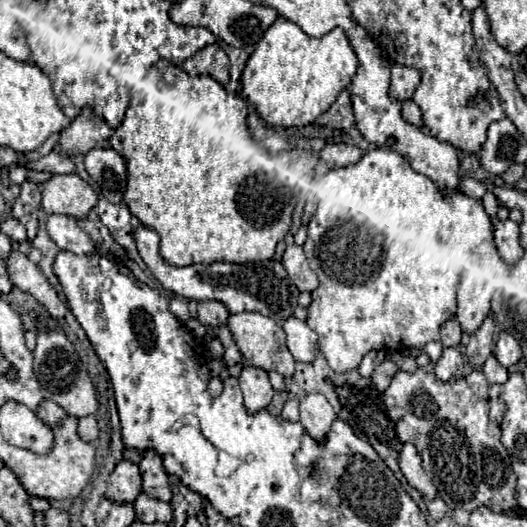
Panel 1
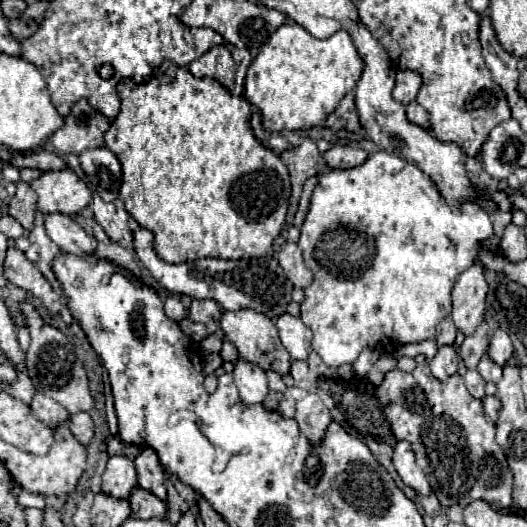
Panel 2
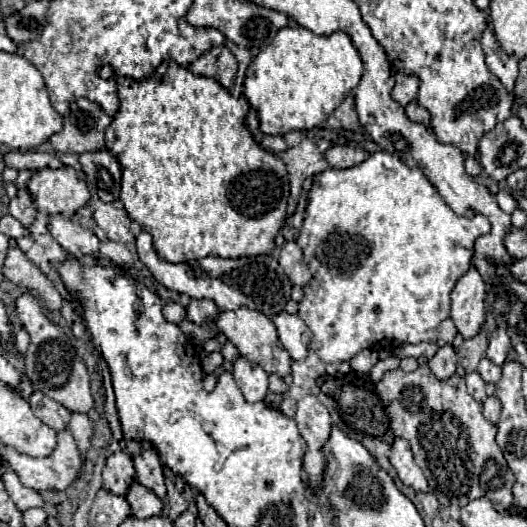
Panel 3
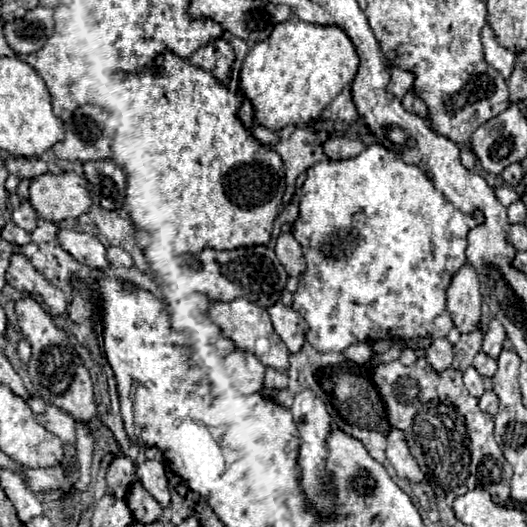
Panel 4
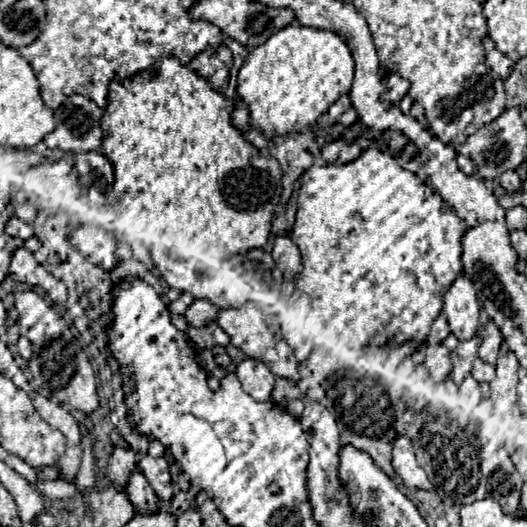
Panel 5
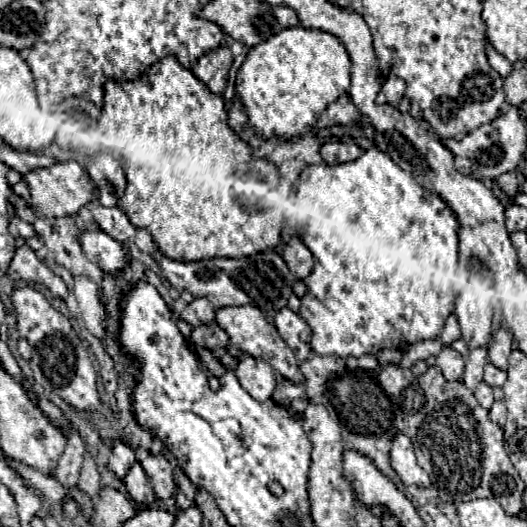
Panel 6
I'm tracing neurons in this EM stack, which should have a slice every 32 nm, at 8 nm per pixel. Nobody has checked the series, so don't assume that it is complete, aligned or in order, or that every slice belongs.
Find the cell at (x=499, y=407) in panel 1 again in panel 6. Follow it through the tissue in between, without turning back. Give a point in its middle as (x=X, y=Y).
(x=498, y=413)

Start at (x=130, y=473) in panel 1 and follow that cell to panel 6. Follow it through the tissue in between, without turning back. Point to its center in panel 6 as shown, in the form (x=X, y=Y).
(x=122, y=457)

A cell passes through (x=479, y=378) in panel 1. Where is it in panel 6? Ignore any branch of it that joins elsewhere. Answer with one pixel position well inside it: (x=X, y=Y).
(x=484, y=393)

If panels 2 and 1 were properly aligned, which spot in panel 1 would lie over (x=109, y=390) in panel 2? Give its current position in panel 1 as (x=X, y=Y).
(x=114, y=392)

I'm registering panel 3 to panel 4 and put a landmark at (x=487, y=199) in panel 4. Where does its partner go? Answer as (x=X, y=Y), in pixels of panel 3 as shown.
(x=490, y=206)

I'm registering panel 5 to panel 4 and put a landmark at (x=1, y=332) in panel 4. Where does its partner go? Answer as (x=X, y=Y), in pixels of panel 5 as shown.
(x=3, y=328)

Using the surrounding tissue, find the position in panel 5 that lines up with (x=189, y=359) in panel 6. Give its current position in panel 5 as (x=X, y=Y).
(x=188, y=360)

